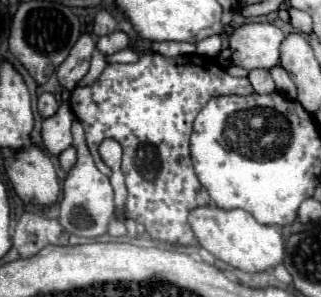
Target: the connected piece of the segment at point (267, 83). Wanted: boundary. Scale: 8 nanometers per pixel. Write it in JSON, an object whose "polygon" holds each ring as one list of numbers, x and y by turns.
{"polygon":[[254,69,248,74,248,79,255,93,273,93,276,91,274,82,269,73,262,73,261,69]]}

